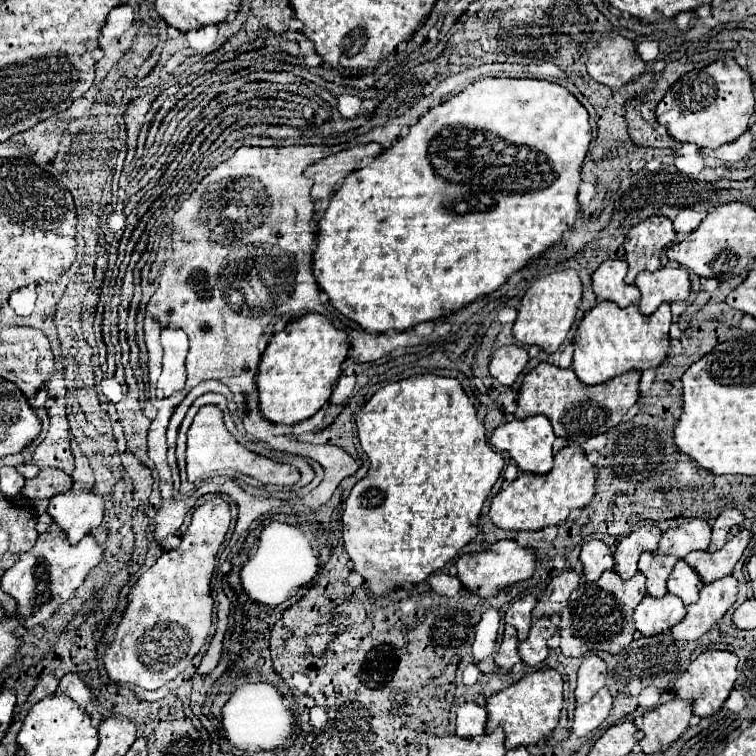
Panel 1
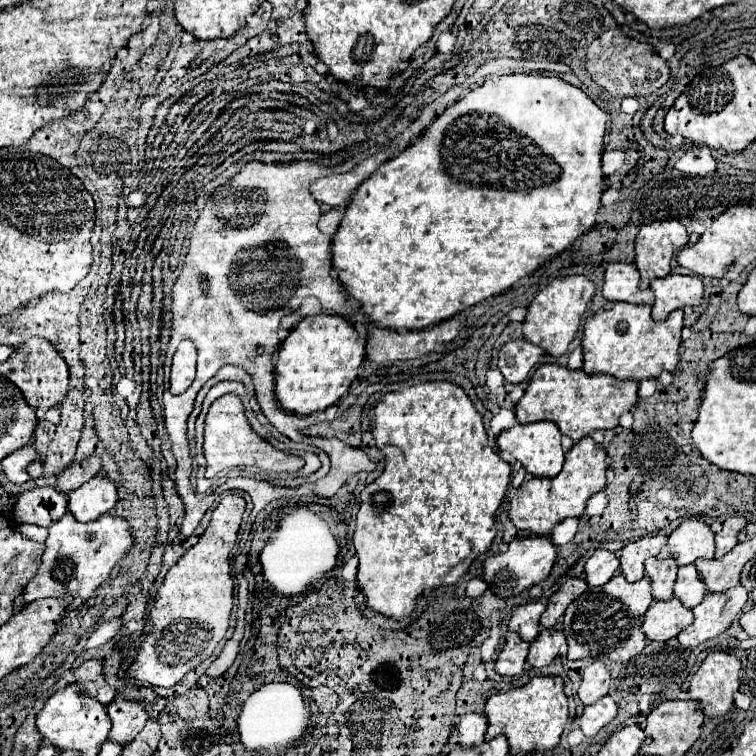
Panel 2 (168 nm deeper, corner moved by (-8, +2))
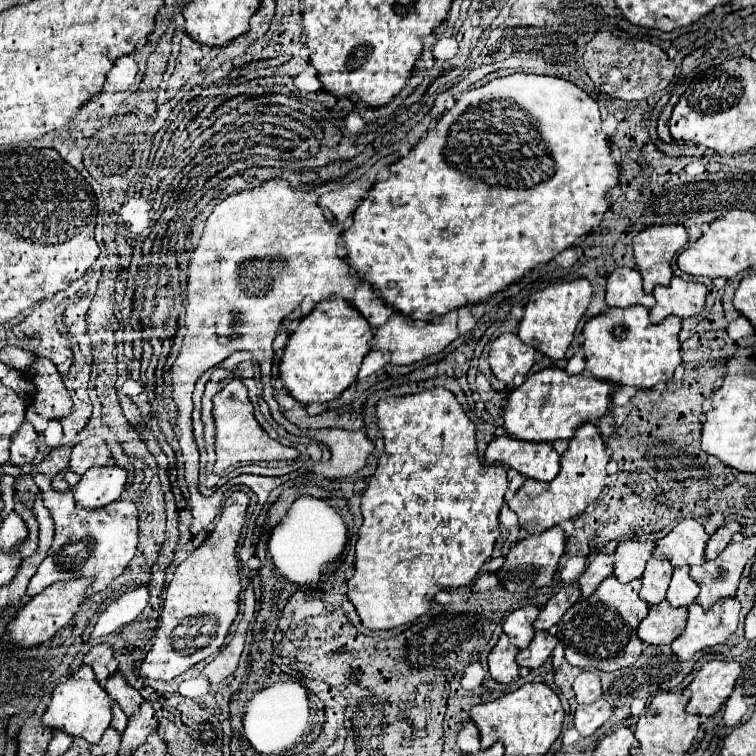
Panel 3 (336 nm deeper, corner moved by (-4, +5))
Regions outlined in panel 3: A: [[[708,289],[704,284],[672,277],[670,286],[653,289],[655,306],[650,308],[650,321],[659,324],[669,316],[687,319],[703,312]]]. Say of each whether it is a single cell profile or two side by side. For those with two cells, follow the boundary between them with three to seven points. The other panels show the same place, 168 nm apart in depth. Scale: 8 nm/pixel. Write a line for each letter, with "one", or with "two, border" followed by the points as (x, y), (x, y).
A: one

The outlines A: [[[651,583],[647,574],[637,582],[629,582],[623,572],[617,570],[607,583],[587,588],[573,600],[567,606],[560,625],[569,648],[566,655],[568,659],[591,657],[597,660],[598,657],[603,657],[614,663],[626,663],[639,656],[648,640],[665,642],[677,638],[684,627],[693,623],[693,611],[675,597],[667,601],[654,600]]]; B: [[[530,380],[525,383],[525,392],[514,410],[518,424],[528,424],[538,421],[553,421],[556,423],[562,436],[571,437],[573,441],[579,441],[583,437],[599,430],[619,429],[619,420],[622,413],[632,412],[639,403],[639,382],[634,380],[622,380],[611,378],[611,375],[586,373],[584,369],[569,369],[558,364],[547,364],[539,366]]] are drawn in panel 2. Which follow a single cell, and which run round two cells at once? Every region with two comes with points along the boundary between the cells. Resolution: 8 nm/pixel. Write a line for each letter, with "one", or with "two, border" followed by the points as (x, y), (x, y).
A: two, border (653, 599), (642, 615), (640, 622), (640, 628), (648, 639)
B: one

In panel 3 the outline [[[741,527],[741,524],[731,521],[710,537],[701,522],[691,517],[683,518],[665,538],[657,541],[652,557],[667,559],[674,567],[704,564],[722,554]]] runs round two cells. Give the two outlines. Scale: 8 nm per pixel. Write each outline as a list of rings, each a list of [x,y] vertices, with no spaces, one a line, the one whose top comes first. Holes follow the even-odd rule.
[[[691,517],[683,518],[665,538],[663,537],[657,541],[652,557],[667,559],[674,567],[684,565],[691,567],[704,564],[706,562],[704,558],[705,546],[707,545],[707,541],[709,541],[709,537],[710,535],[705,532],[701,522]]]
[[[731,521],[719,528],[715,534],[709,537],[709,541],[707,541],[707,545],[705,546],[705,561],[717,558],[719,554],[722,554],[725,548],[728,547],[728,544],[731,543],[733,534],[740,532],[741,527],[741,524]]]

